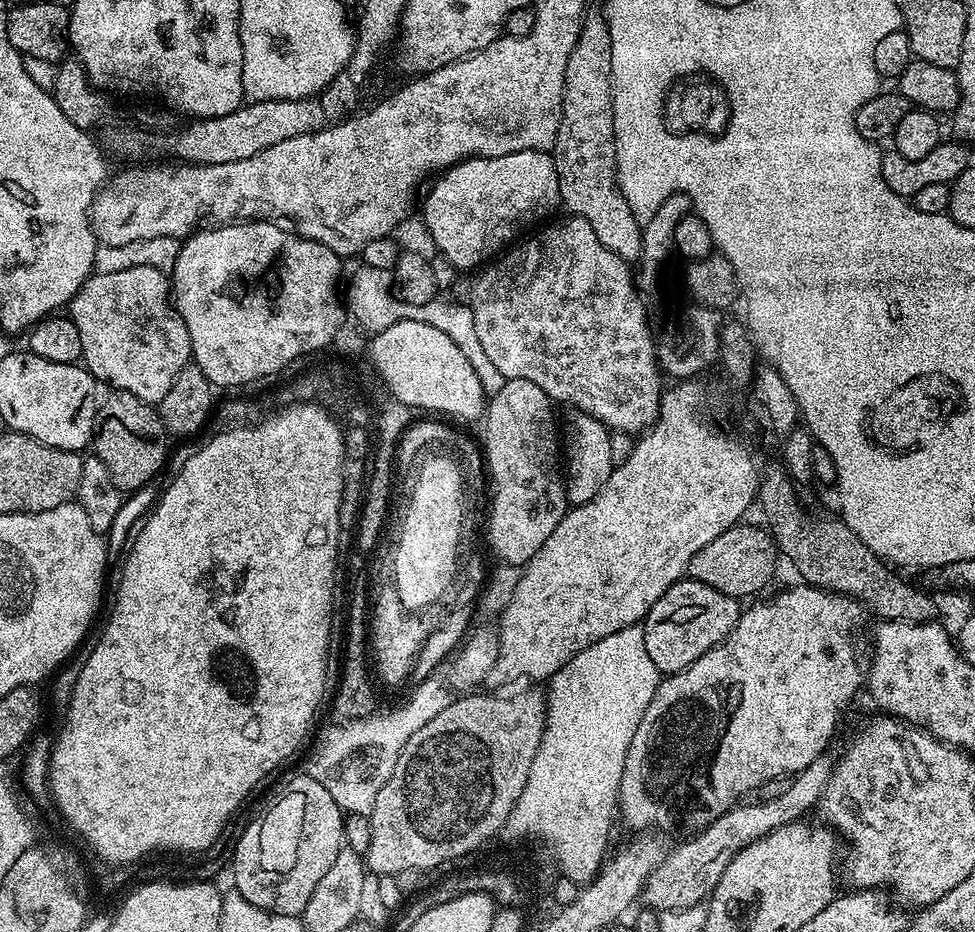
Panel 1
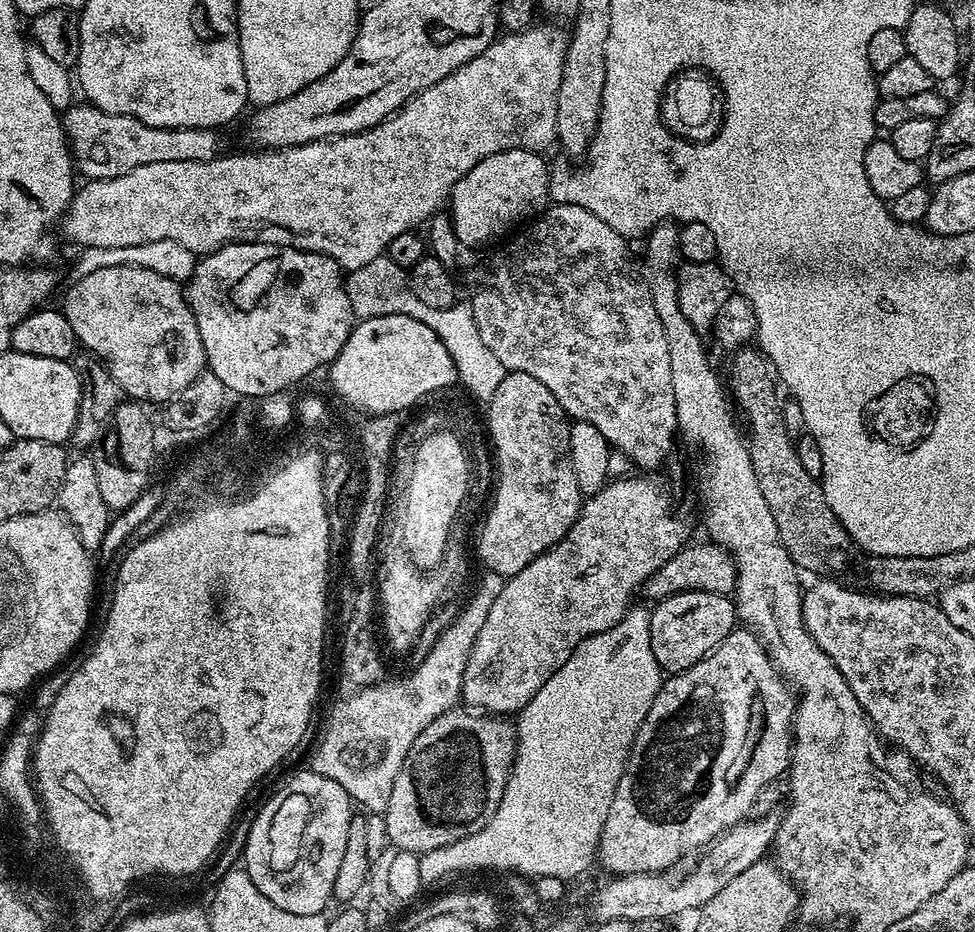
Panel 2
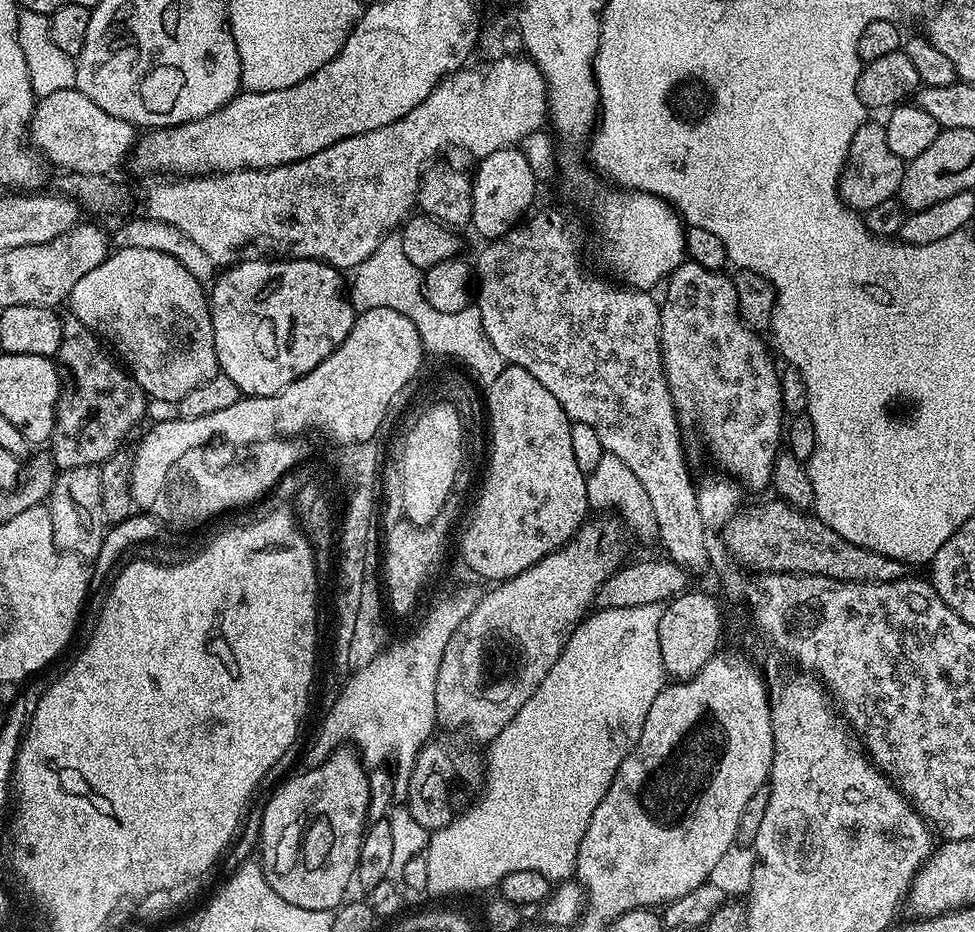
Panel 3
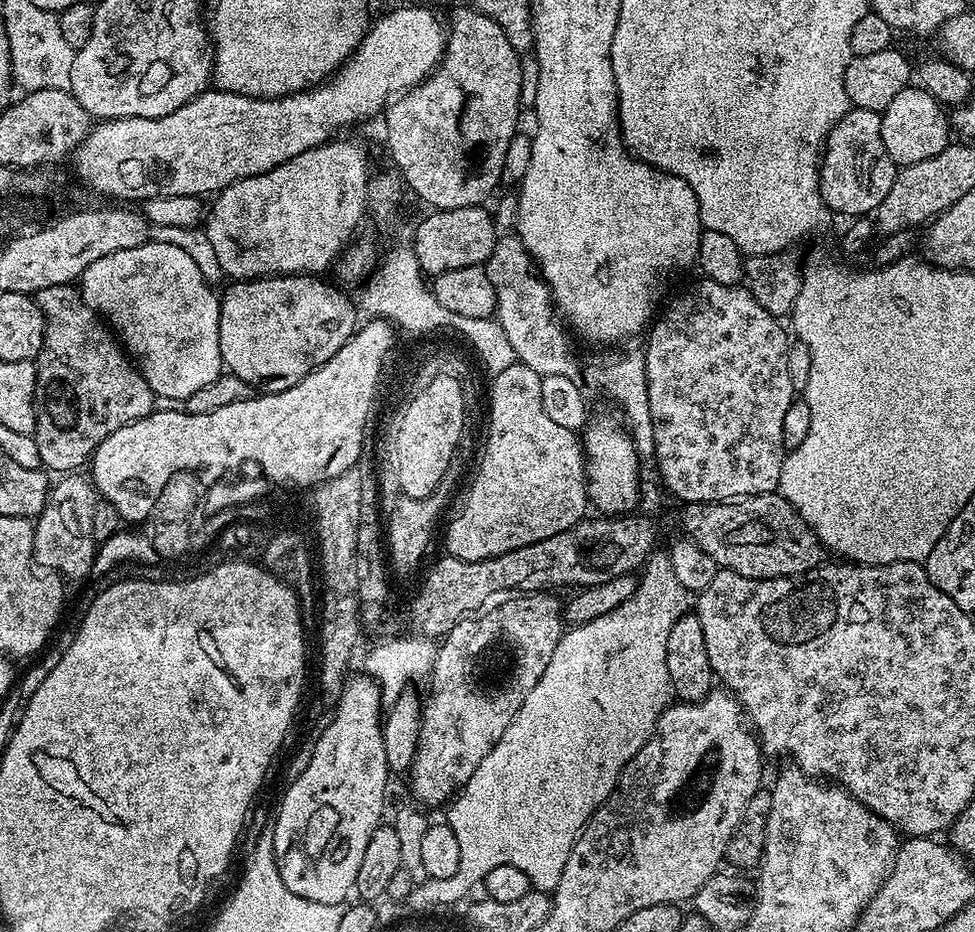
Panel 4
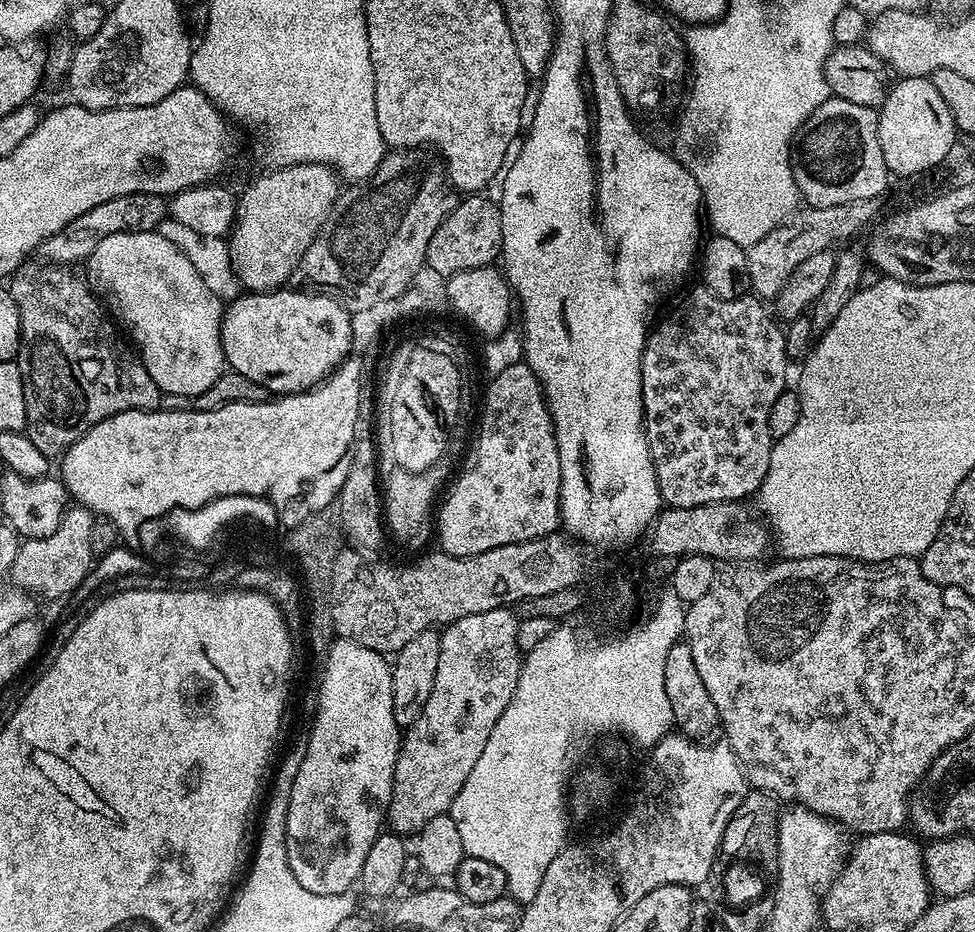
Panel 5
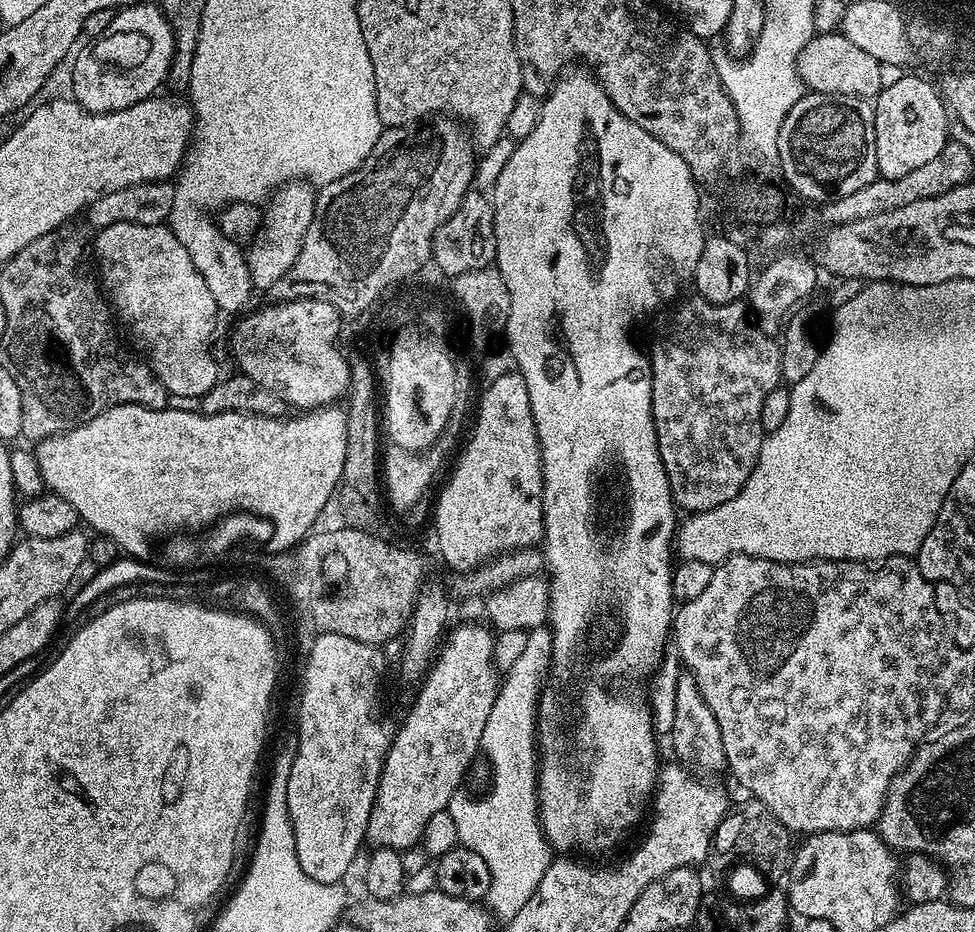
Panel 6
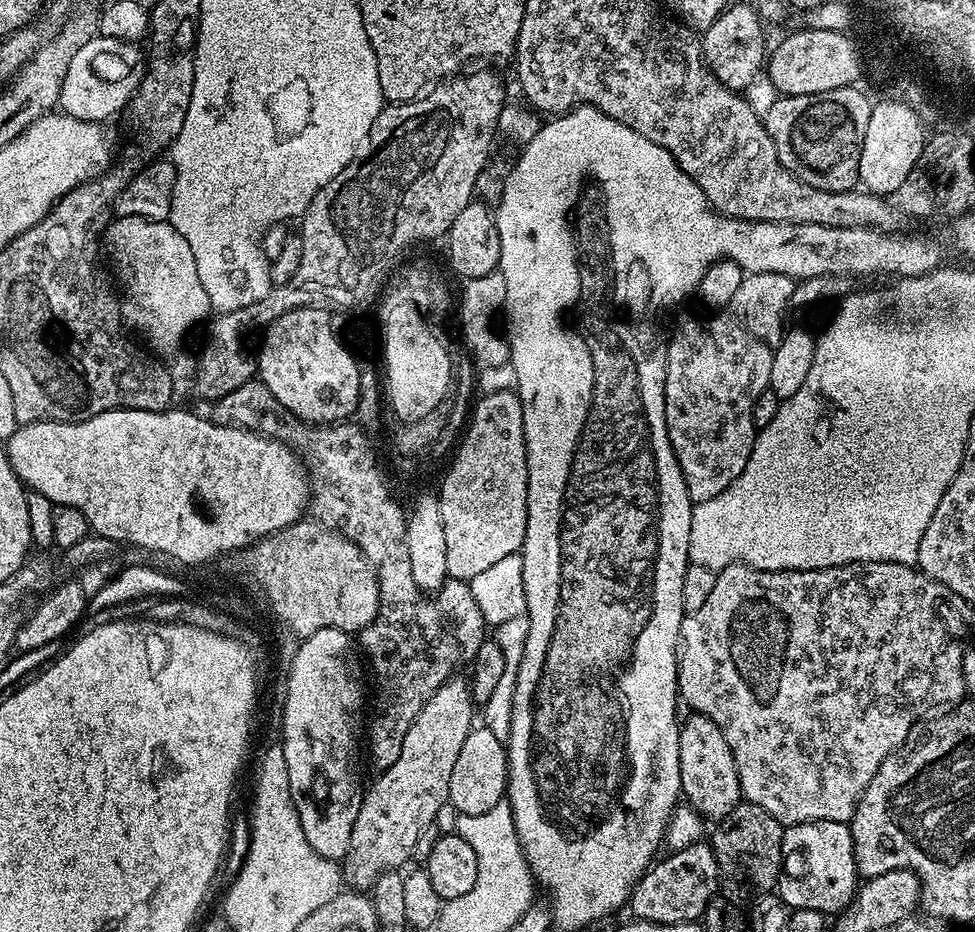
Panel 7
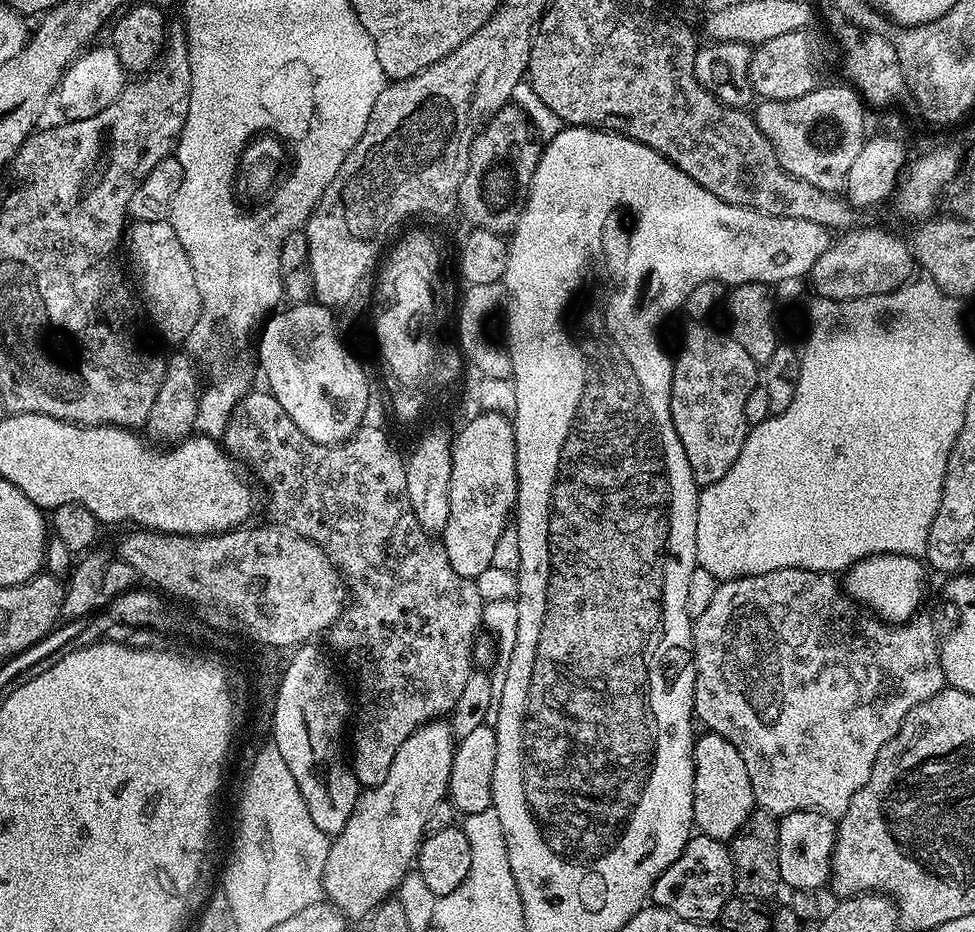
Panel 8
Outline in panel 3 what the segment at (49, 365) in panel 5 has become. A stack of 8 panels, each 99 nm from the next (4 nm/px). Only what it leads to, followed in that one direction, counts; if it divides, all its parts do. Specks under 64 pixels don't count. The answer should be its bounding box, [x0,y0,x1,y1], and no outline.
[50,318,150,470]

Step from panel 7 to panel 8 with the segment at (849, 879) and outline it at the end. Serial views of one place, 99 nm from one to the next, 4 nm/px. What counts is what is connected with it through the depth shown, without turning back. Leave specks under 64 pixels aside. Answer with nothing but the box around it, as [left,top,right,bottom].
[778,810,837,890]

